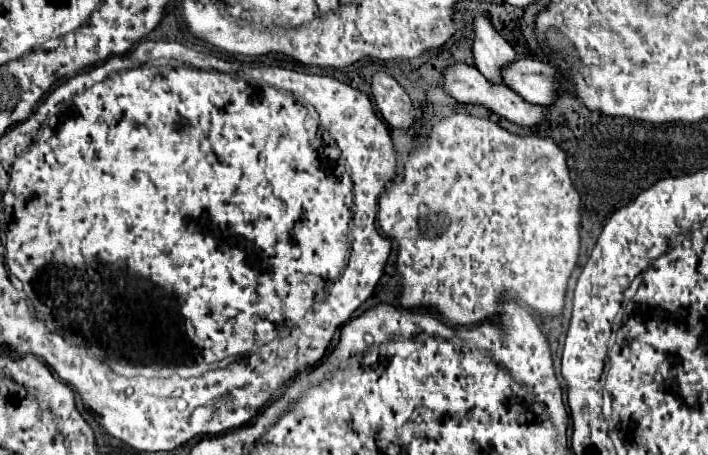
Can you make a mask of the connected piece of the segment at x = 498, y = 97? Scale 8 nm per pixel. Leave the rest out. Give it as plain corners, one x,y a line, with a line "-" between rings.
457,62
457,64
453,64
453,66
449,66
445,70
445,74
443,74
443,88
457,102
479,102
479,104
485,104
497,116
507,118
509,122
519,124
519,126
537,126
537,124
543,124
547,120
547,108
525,102
517,92
513,92
507,86
491,84
489,80
485,80
485,76
477,68
461,64
461,62

